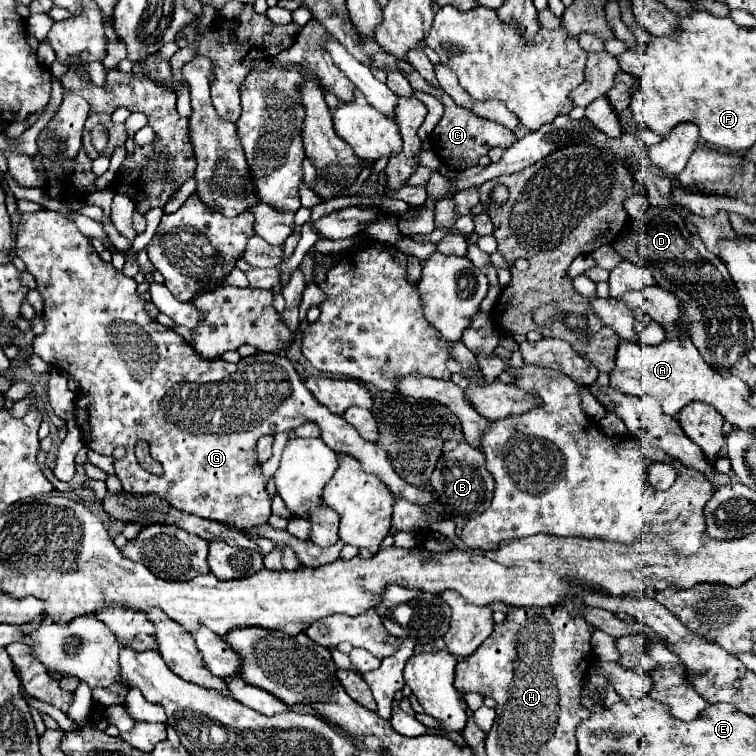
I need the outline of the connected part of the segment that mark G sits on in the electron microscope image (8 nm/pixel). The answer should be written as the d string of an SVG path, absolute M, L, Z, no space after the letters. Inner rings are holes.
M47 209L21 215L15 253L35 277L37 291L43 297L45 333L37 335L31 343L33 353L79 381L81 389L75 403L75 421L83 431L87 447L101 455L113 455L115 445L127 447L127 455L123 459L115 459L115 473L125 491L159 493L159 497L167 499L167 503L185 513L227 523L237 529L263 525L271 517L271 499L265 491L261 467L257 463L257 439L263 435L291 431L311 421L319 425L321 439L333 451L343 451L359 459L363 469L379 475L393 495L443 513L429 491L405 483L393 471L383 447L367 443L349 423L321 405L303 385L301 377L285 355L255 353L239 363L225 363L221 359L203 359L195 355L181 335L149 317L145 303L137 295L135 279L125 277L111 263L105 263L93 249L91 241L83 237L77 225L65 215ZM139 441L149 443L151 457L163 465L163 475L157 477L139 467L135 459L135 445Z

